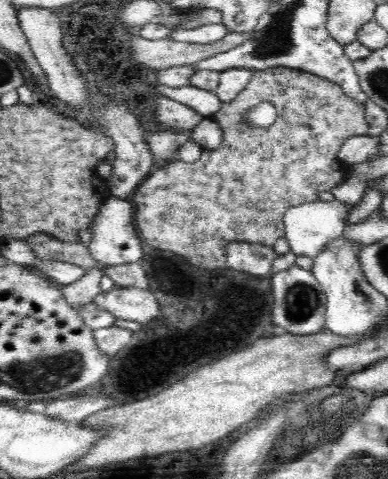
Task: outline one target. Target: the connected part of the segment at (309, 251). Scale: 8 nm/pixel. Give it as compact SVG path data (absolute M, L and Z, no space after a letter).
M338 198L331 202L318 200L288 208L284 213L283 223L285 224L285 237L290 244L292 253L298 258L306 255L313 260L320 251L327 247L329 242L343 236L348 212L352 208L352 205L346 205Z

